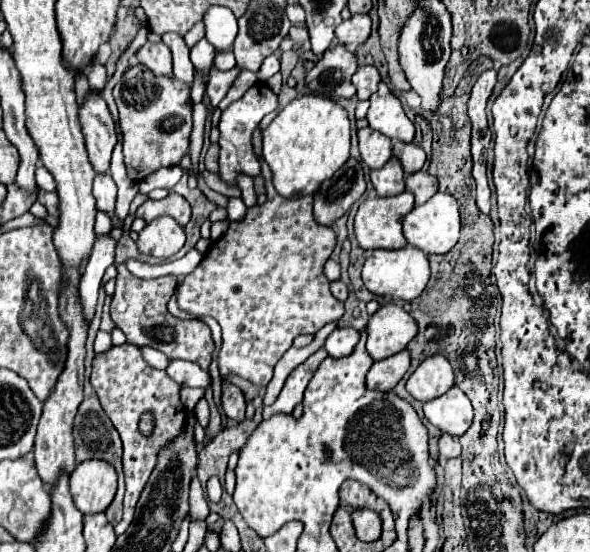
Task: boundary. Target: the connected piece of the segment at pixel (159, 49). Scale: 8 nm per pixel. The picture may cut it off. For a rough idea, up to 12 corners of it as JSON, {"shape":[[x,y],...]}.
{"shape":[[149,41],[137,51],[141,65],[155,75],[173,77],[171,51]]}

